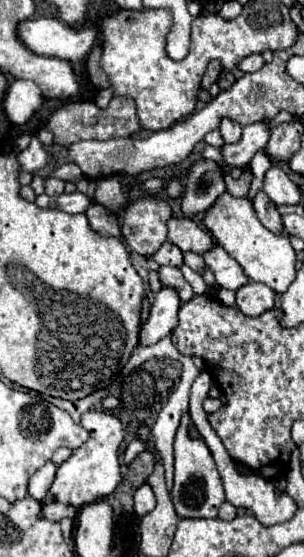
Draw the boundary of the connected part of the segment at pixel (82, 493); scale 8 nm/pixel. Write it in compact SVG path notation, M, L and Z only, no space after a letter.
M88 411L82 415L82 427L90 433L90 439L82 447L78 447L68 461L64 461L58 467L56 477L48 489L48 493L54 495L54 501L68 503L76 509L110 495L122 481L118 447L124 439L124 429L120 419L106 411Z

